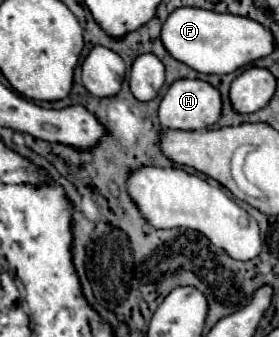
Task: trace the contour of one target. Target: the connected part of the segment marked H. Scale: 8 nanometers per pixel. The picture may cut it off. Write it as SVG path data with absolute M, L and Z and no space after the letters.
M176 80L162 98L158 110L160 124L172 130L202 130L216 124L220 114L222 114L222 96L212 84L204 80Z

